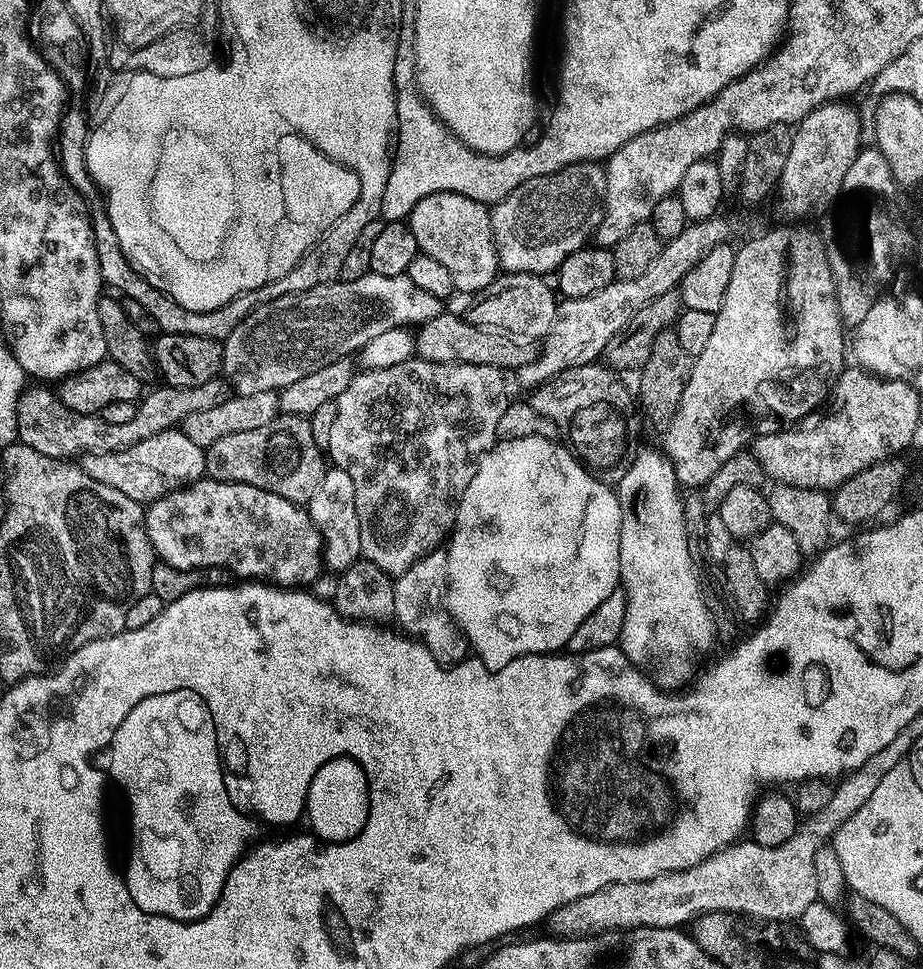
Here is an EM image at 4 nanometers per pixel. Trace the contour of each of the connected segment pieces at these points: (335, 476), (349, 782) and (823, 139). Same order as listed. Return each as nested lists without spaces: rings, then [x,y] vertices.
[[[335,466],[325,471],[318,490],[314,490],[314,494],[308,499],[306,507],[314,526],[320,531],[320,541],[323,544],[322,564],[329,573],[345,572],[352,563],[361,559],[362,521],[358,518],[357,499],[354,478],[344,468]]]
[[[336,756],[320,767],[311,778],[308,806],[305,812],[309,829],[324,843],[341,844],[353,840],[369,816],[369,786],[365,771],[356,760]]]
[[[825,102],[815,108],[806,118],[802,118],[795,125],[792,133],[792,145],[790,146],[790,158],[786,158],[786,170],[782,170],[782,178],[778,185],[778,197],[780,196],[780,212],[789,216],[789,221],[804,222],[811,212],[820,212],[828,208],[832,203],[837,203],[842,182],[846,177],[846,170],[853,165],[855,156],[861,149],[859,142],[859,114],[855,107],[848,102]]]

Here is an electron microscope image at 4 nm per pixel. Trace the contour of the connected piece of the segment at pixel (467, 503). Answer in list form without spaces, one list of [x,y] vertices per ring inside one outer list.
[[[541,436],[500,440],[481,456],[474,478],[459,493],[456,522],[446,544],[446,603],[475,659],[492,672],[514,658],[567,649],[574,630],[621,587],[622,510],[615,491],[604,484],[563,443]]]

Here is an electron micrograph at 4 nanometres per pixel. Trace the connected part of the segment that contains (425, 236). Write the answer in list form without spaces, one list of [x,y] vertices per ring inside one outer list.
[[[439,192],[422,198],[408,215],[406,223],[418,242],[420,252],[436,259],[450,273],[457,293],[475,294],[496,280],[498,261],[489,205],[474,202],[474,198],[466,198],[462,194]]]

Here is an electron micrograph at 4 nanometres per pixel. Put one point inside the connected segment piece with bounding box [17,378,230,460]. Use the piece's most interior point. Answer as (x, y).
(44, 422)

